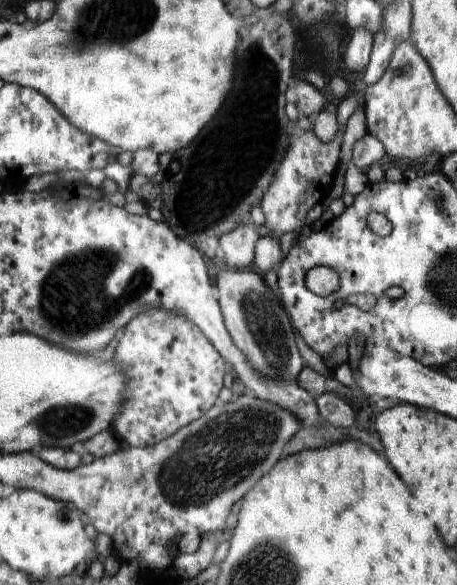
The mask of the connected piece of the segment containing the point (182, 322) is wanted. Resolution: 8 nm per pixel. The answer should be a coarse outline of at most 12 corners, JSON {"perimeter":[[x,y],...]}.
{"perimeter":[[164,308],[125,326],[122,445],[155,445],[218,404],[225,360]]}

